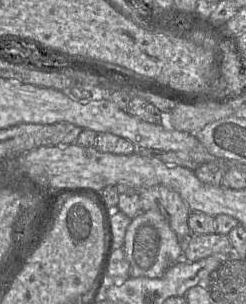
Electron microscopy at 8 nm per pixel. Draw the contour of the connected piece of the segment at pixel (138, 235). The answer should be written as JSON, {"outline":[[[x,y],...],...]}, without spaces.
{"outline":[[[141,211],[131,219],[123,249],[130,264],[130,277],[160,278],[183,258],[183,247],[166,219],[155,211]]]}

